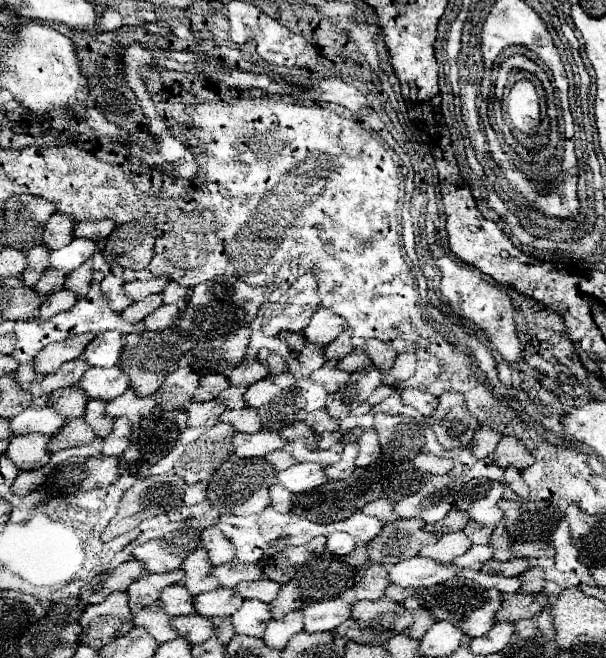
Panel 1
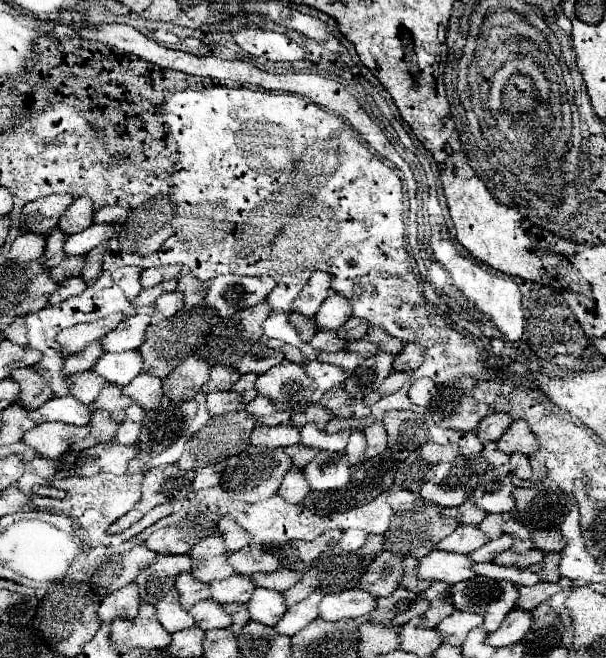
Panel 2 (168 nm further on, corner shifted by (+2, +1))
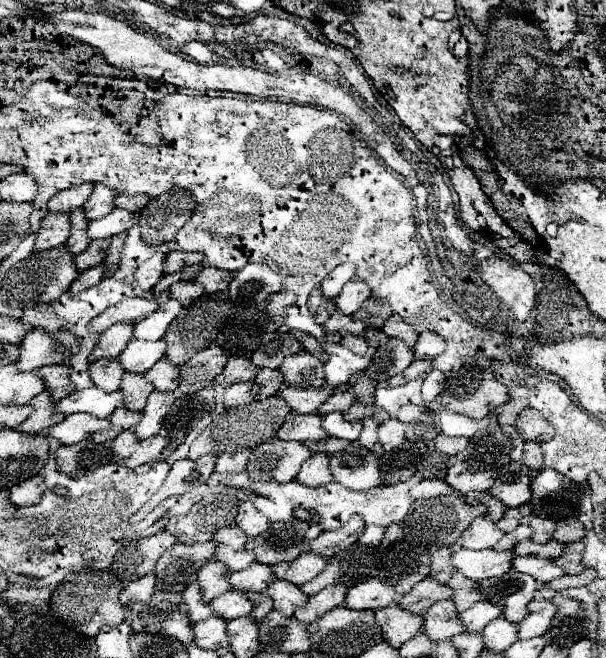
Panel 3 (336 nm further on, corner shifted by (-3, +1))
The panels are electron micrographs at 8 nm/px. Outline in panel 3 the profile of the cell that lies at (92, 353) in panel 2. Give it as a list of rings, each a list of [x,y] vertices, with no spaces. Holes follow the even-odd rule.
[[[119,323],[119,325],[109,327],[105,333],[101,333],[101,339],[97,341],[95,349],[91,351],[89,361],[113,359],[115,355],[119,355],[119,351],[123,351],[123,347],[129,343],[131,331],[133,331],[131,323]]]

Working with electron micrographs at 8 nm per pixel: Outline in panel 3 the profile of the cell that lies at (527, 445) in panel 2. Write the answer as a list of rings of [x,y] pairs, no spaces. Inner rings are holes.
[[[523,409],[517,417],[515,427],[523,441],[545,443],[553,437],[553,427],[535,409]]]

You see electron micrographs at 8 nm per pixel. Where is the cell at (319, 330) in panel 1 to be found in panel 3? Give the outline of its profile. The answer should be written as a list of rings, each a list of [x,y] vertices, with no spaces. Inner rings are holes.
[[[353,279],[345,283],[343,291],[333,299],[333,303],[335,303],[335,309],[341,311],[343,315],[353,315],[361,307],[361,303],[369,299],[369,295],[371,295],[369,287],[361,279]]]

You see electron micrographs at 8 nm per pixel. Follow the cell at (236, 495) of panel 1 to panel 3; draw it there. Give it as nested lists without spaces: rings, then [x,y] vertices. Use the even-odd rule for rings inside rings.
[[[269,439],[257,445],[247,461],[247,473],[251,481],[275,481],[289,483],[299,473],[301,465],[311,457],[311,451],[303,443]]]

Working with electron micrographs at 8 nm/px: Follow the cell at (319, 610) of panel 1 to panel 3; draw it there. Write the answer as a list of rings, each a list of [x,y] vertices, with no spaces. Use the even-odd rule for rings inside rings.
[[[367,579],[359,585],[349,587],[343,607],[355,609],[355,611],[361,611],[361,609],[375,611],[375,609],[391,605],[395,601],[395,597],[397,597],[395,589],[391,589],[387,583],[383,583],[379,579]]]

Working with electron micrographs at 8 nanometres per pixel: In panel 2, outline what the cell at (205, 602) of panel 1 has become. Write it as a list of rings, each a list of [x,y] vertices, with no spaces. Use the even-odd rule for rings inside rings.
[[[234,573],[228,579],[210,583],[212,601],[222,603],[222,605],[226,605],[226,603],[248,603],[254,589],[256,589],[256,585],[254,585],[252,577],[238,575],[238,573]]]

